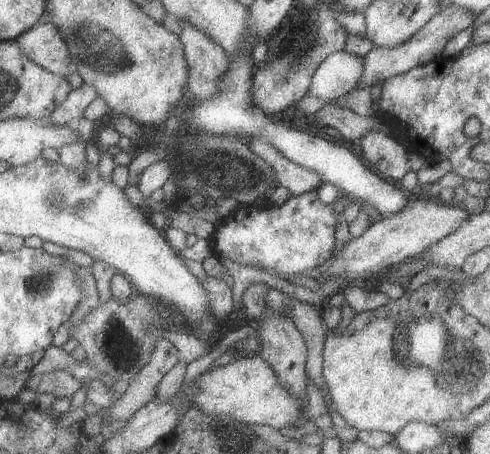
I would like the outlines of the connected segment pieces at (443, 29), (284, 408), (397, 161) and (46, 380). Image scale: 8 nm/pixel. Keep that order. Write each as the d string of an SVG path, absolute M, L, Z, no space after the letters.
M447 4L447 7L430 19L428 24L424 24L410 40L406 40L404 44L396 46L396 48L378 48L375 46L364 56L364 74L362 74L362 85L374 86L396 76L396 74L404 74L416 66L424 66L436 58L442 57L443 49L457 33L462 32L473 24L474 14L468 8L458 8L458 6Z
M260 353L250 357L240 356L232 363L210 367L201 375L198 374L198 378L191 383L194 384L191 406L208 416L226 414L236 422L272 426L281 430L298 424L303 409L307 413L306 401L300 400L284 388L278 374L270 368Z
M368 132L358 143L371 168L380 172L382 176L402 180L410 171L409 152L397 136L382 134L382 132Z
M56 370L52 374L33 375L27 382L27 388L38 394L53 394L57 399L72 398L79 383L70 370Z

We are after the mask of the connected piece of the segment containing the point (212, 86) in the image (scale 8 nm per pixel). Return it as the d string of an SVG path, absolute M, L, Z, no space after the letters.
M182 20L182 32L177 37L184 46L188 64L189 95L202 100L214 96L218 92L218 82L224 78L230 64L224 48L188 20Z

